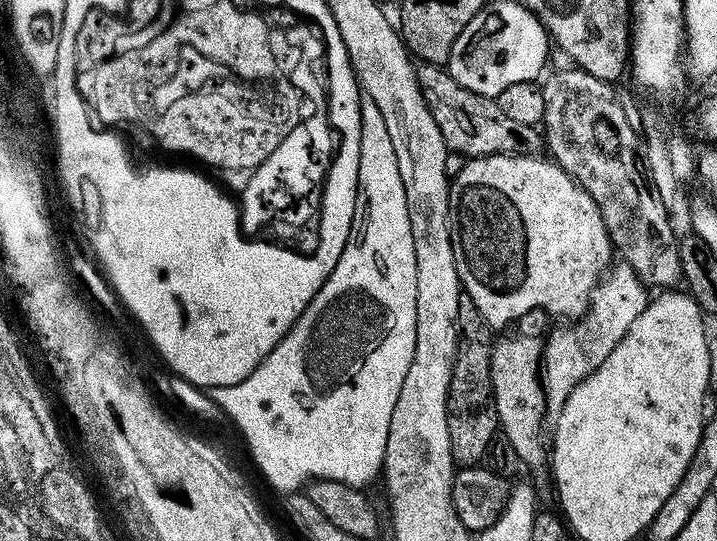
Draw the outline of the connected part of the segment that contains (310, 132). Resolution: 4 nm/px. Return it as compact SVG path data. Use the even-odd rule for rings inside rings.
M325 107L315 108L301 117L291 128L290 134L286 136L275 148L274 152L268 157L261 159L261 162L253 169L250 183L244 189L246 193L246 204L248 204L248 212L244 212L244 220L248 220L246 224L248 230L256 230L256 226L260 226L260 218L284 218L290 222L302 222L306 220L314 206L316 206L316 194L318 194L318 180L322 176L322 168L326 166L326 160L330 153L336 149L336 138L332 126L328 123L328 113Z

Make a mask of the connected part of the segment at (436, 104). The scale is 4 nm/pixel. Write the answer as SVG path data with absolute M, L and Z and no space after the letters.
M421 63L416 74L426 106L432 111L449 153L476 159L484 156L533 156L543 151L546 142L536 126L519 123L507 116L497 99L466 90L441 65Z

